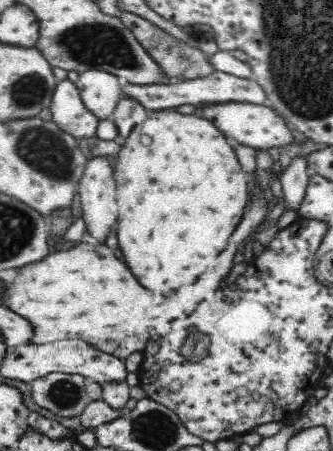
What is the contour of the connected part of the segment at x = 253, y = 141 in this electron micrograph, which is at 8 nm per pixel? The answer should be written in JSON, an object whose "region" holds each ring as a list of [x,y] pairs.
{"region":[[[207,102],[195,105],[193,115],[209,119],[225,135],[225,138],[234,145],[243,144],[251,148],[262,150],[285,146],[294,140],[289,131],[288,124],[283,117],[267,105],[253,104],[251,102]]]}

